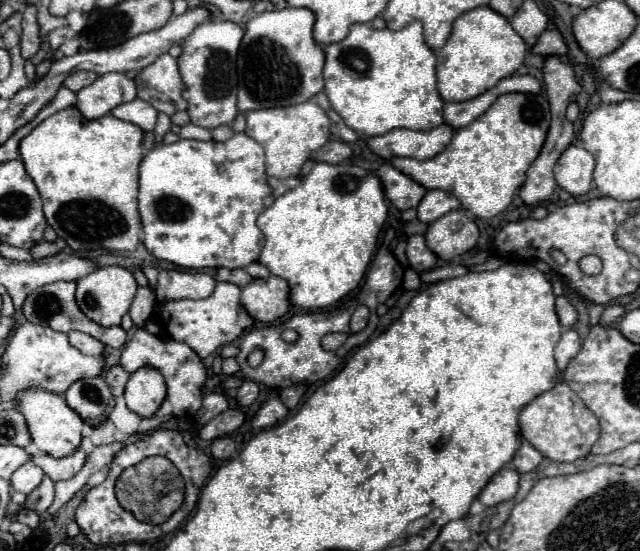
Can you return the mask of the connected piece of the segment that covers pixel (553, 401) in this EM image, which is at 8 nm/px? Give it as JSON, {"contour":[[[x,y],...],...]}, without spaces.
{"contour":[[[558,382],[552,390],[540,394],[520,412],[520,432],[522,436],[538,448],[546,458],[554,462],[574,462],[590,452],[590,446],[598,440],[600,428],[596,416],[586,408],[586,404],[570,390],[566,382]]]}

